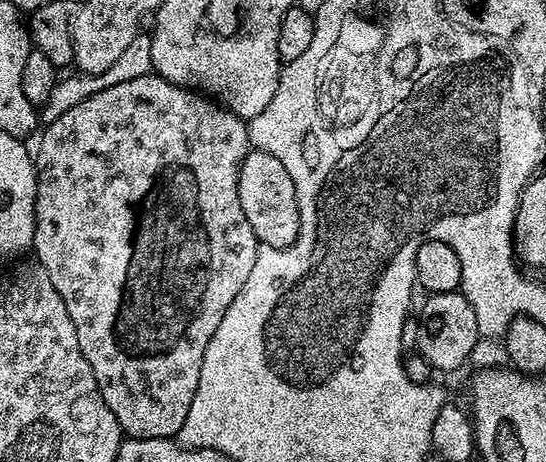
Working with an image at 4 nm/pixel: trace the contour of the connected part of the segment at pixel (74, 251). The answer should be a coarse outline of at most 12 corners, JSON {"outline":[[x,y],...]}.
{"outline":[[150,73],[42,128],[34,258],[175,439],[257,261],[248,120]]}

